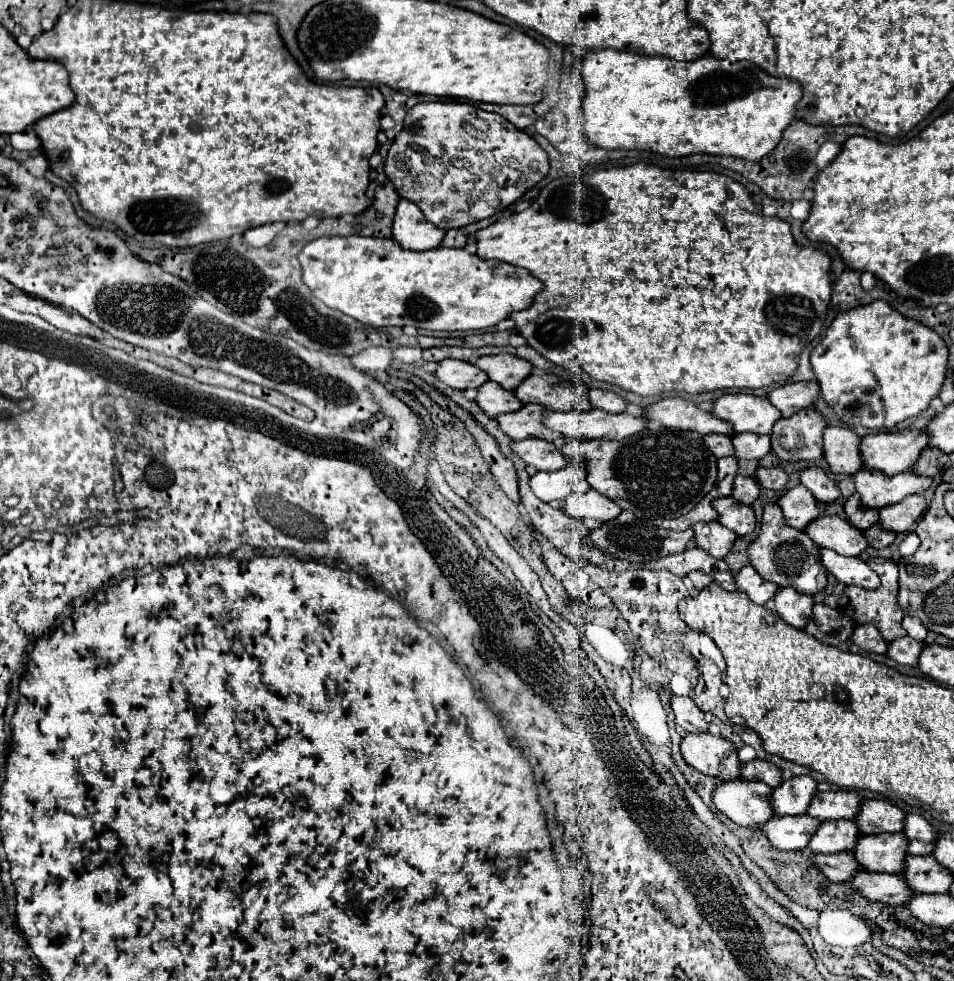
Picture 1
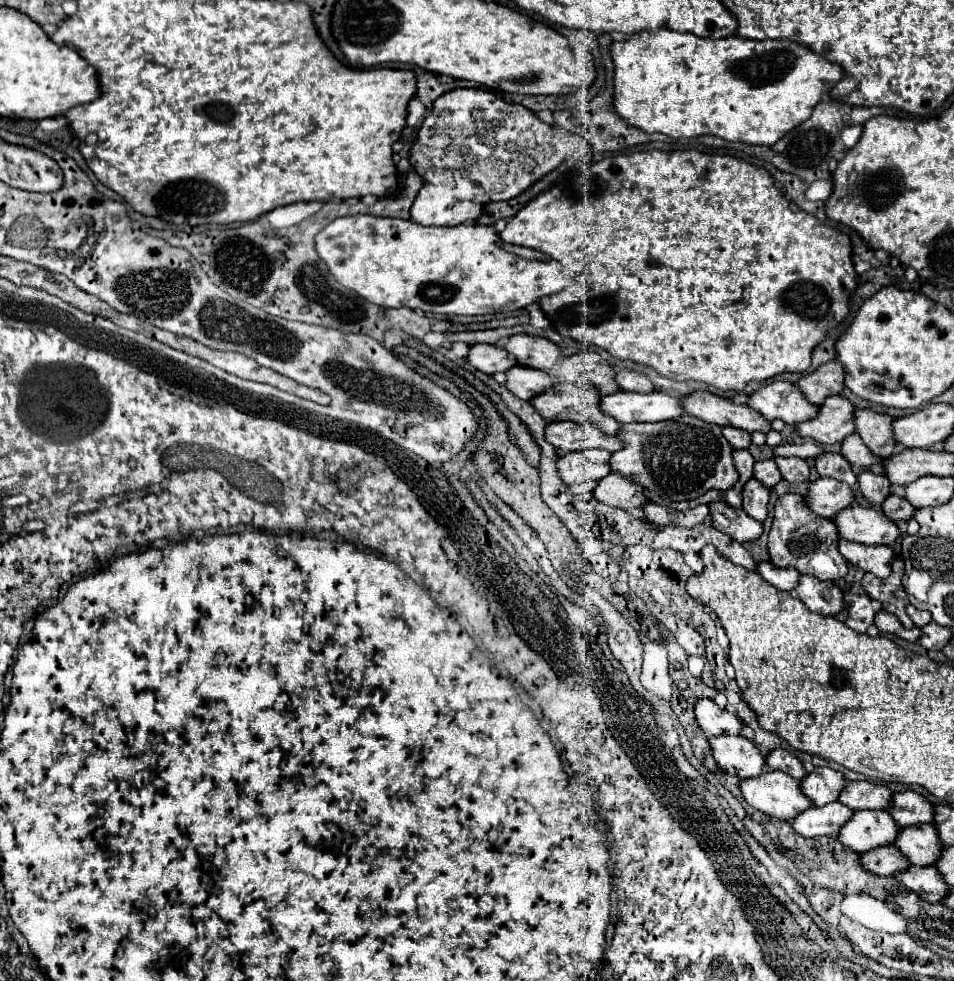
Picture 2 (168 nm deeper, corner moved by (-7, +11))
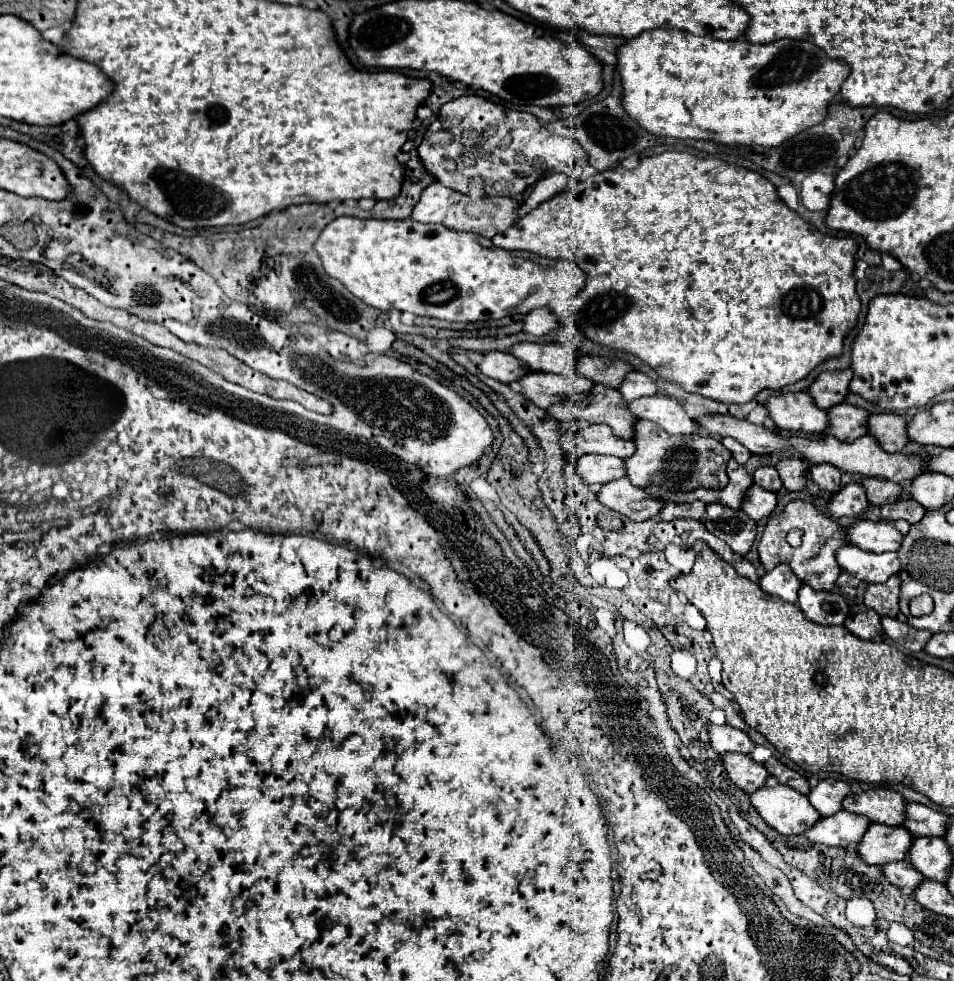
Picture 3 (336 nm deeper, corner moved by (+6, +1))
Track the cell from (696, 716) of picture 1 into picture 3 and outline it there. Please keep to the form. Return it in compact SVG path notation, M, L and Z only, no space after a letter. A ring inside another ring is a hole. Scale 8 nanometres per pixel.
M707 724L707 734L709 734L709 744L715 752L725 754L725 752L743 752L749 754L751 748L755 746L751 738L737 728L731 726L717 726L717 724Z

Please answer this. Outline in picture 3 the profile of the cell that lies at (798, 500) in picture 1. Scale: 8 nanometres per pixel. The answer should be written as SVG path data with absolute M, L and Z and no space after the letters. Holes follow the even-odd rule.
M853 482L833 494L827 502L827 514L841 518L841 516L859 516L869 506L865 490L861 484Z

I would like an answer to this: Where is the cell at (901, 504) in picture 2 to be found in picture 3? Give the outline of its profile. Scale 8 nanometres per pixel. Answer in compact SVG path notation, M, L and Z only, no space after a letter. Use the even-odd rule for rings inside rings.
M899 500L889 506L881 506L881 518L895 522L895 520L907 520L909 524L917 524L923 518L925 510L923 506L917 506L913 500Z

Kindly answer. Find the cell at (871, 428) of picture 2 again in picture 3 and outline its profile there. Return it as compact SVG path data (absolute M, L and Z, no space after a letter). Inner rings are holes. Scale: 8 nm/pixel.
M893 412L871 414L867 418L869 434L873 434L877 438L879 446L889 454L901 452L909 444L909 440L905 438L905 424L907 424L907 420Z

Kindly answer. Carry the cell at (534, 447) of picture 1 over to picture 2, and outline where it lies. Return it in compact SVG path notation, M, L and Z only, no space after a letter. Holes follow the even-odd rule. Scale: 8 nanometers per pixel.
M550 422L546 426L546 440L558 450L560 456L586 448L604 448L610 452L618 452L624 448L616 436L604 434L596 424L590 422Z

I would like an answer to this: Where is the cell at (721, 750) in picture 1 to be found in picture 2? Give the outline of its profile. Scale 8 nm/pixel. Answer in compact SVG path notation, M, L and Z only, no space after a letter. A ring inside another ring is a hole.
M712 736L710 738L710 746L712 746L716 762L728 774L736 774L738 778L746 780L746 778L756 778L756 776L760 776L764 772L764 766L766 766L764 756L760 754L758 746L752 740L744 738L744 736Z

